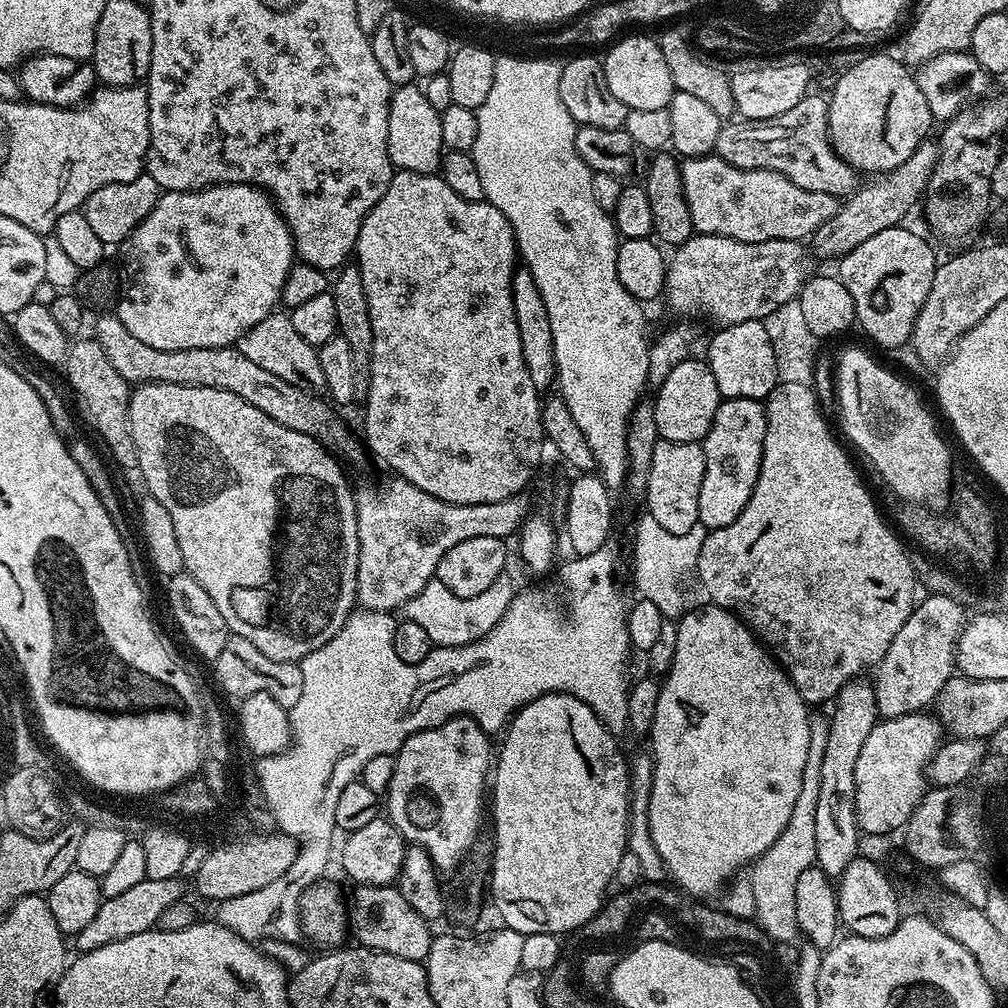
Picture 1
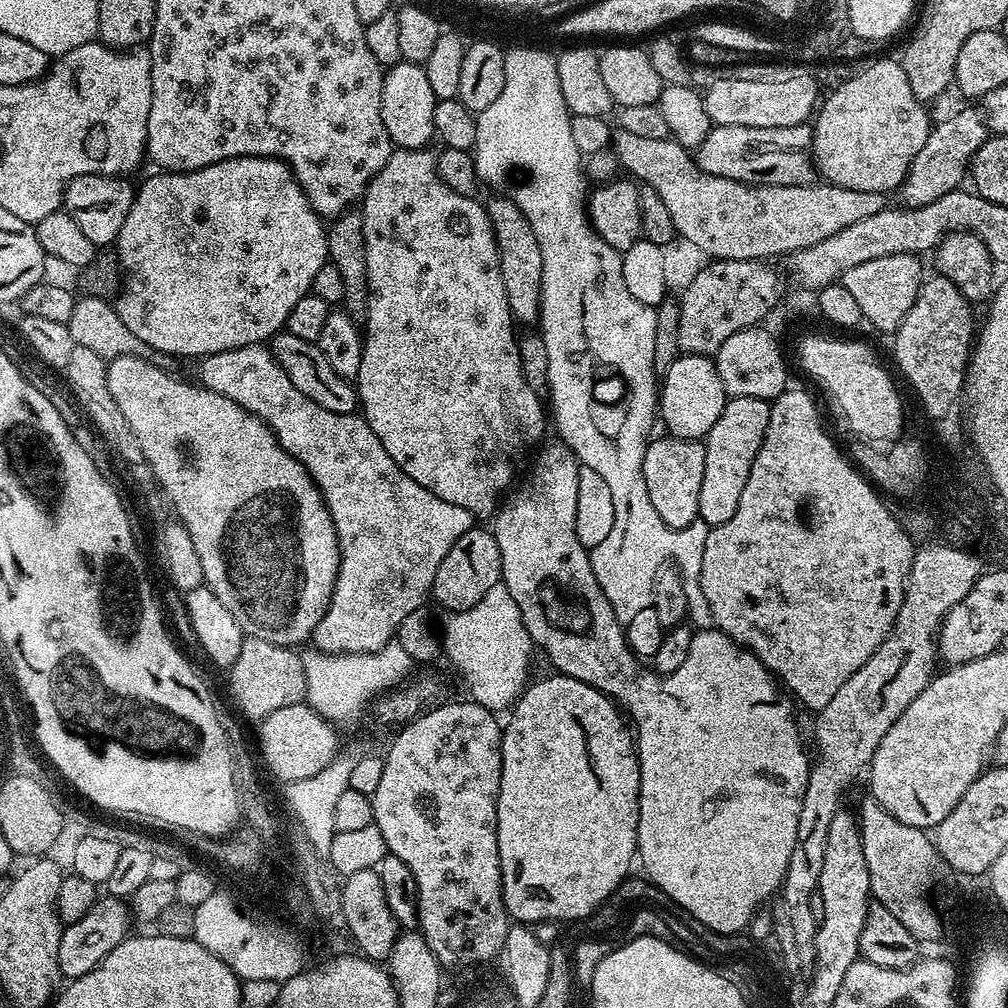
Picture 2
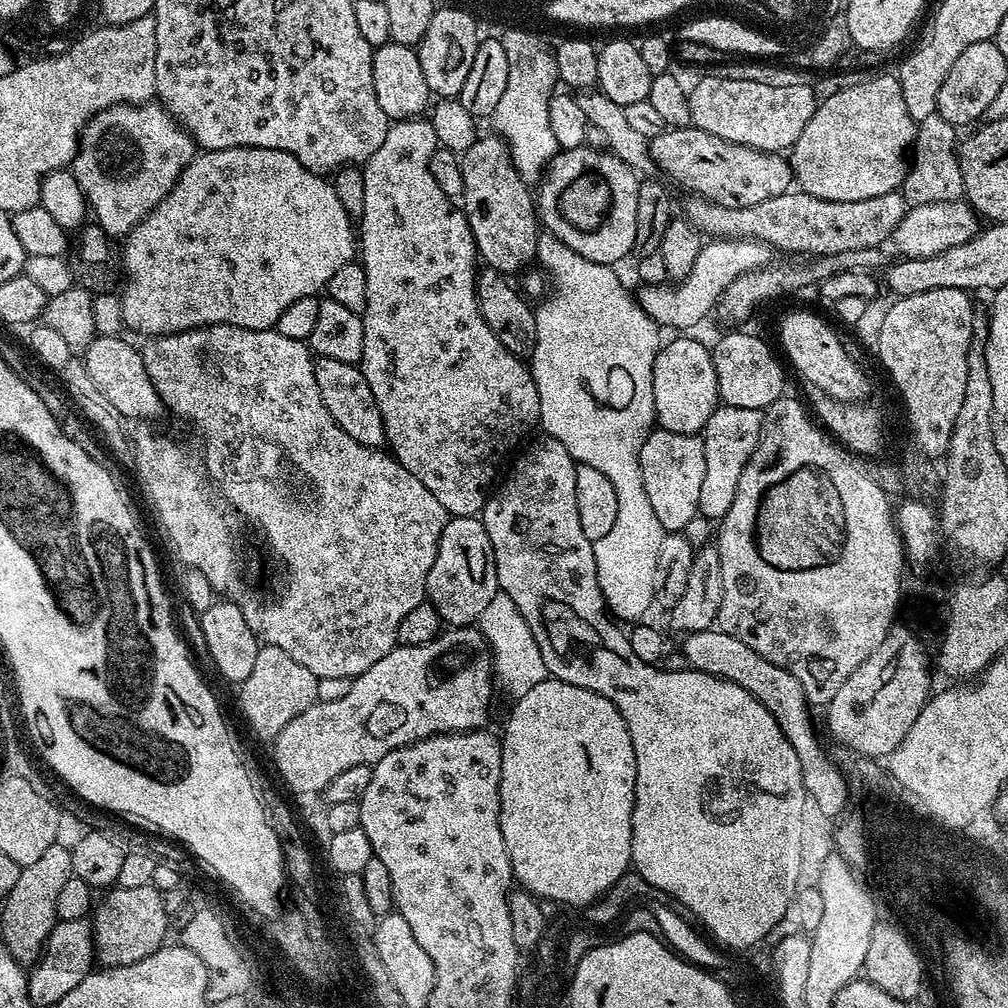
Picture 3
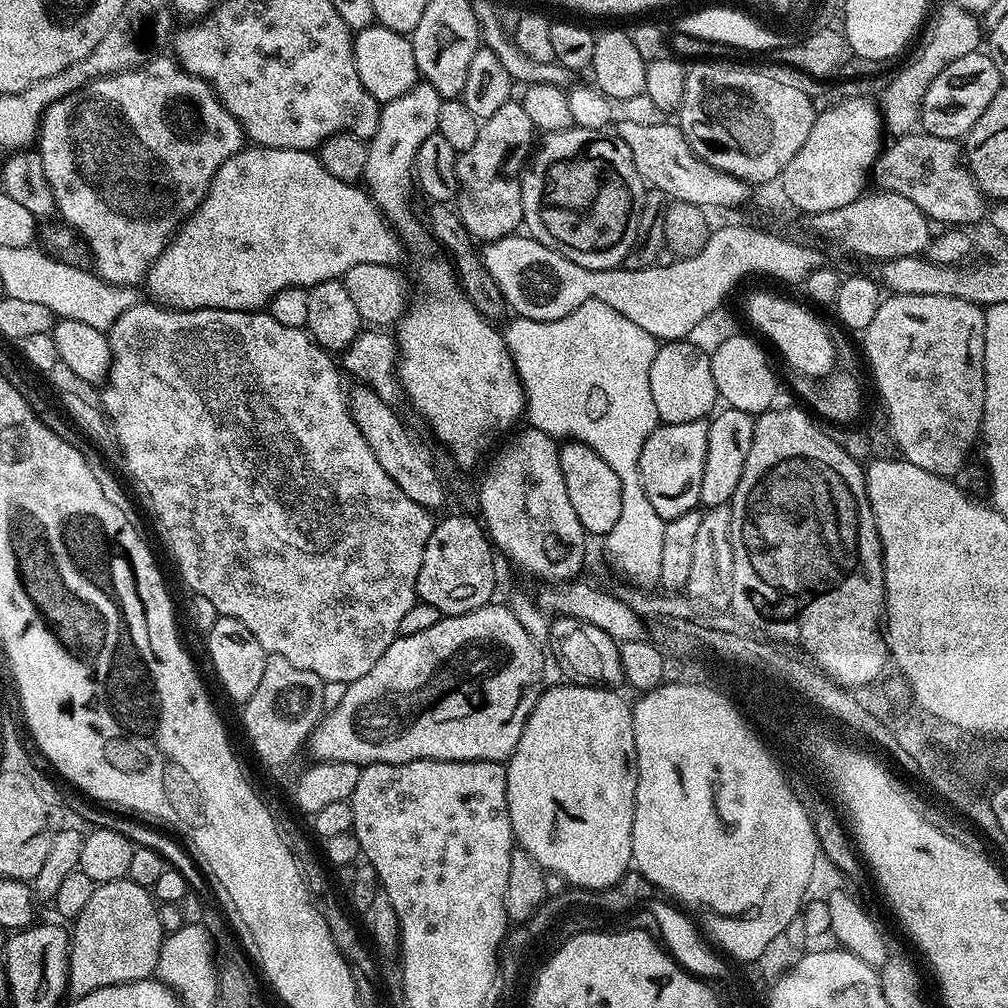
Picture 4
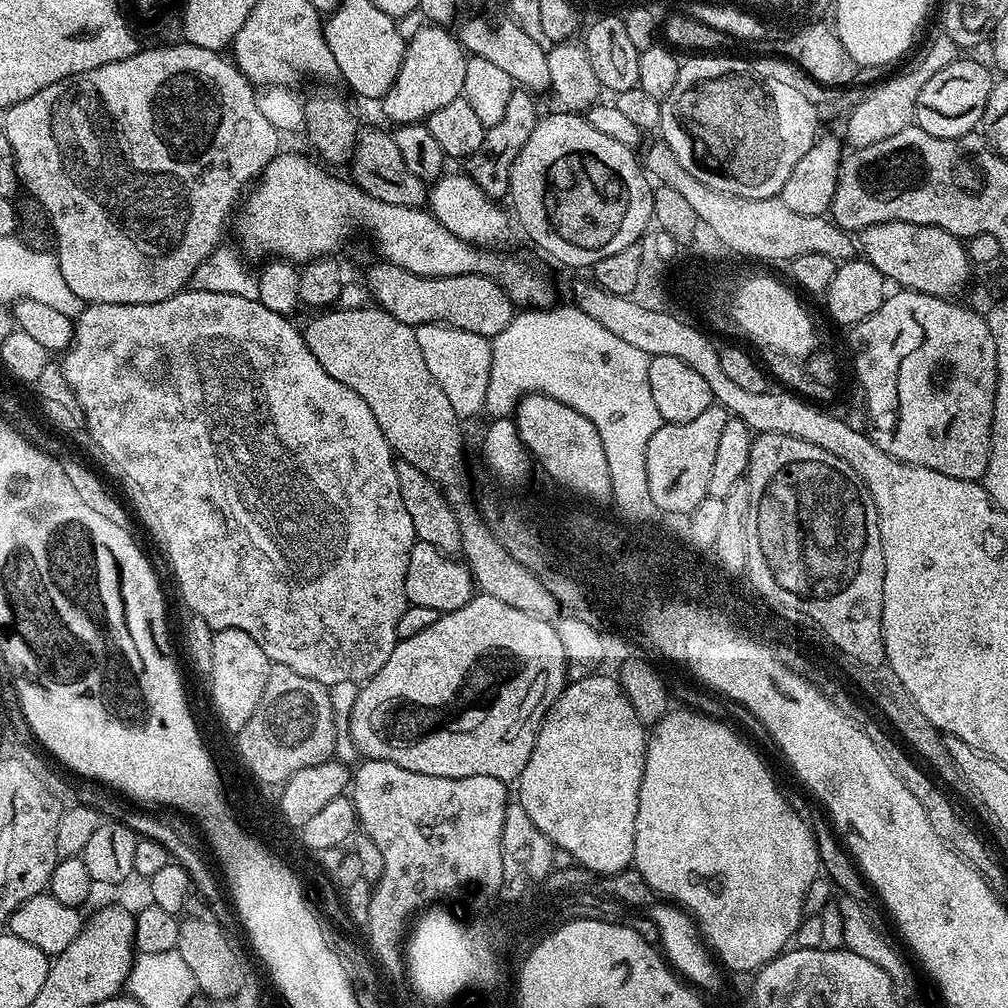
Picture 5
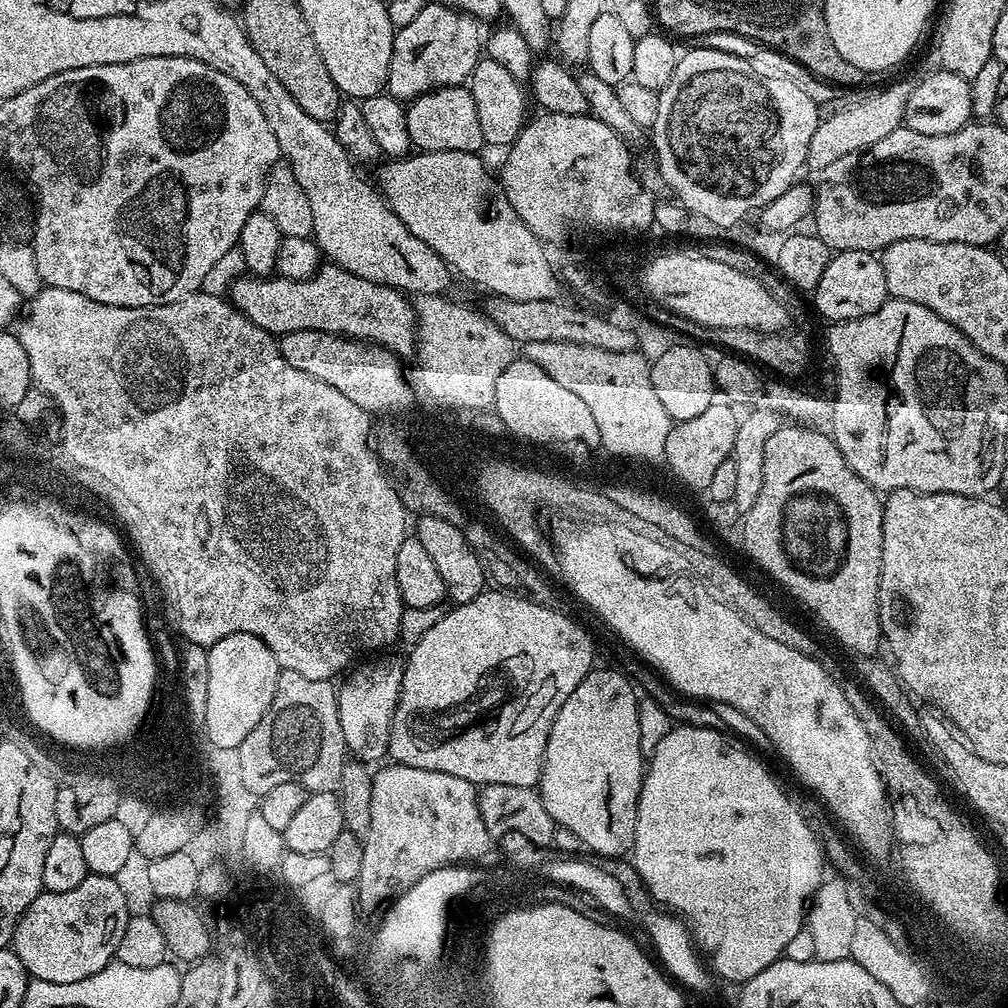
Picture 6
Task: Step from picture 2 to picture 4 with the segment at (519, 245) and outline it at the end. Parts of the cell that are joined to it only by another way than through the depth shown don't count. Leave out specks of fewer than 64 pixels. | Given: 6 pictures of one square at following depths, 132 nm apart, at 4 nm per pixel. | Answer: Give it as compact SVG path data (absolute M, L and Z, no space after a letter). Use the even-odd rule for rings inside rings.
M513 98L482 121L478 138L474 138L470 150L457 155L454 207L460 214L462 226L466 226L473 240L497 240L513 235L521 227L524 211L520 178L534 148L532 136L534 129L530 117L523 103Z

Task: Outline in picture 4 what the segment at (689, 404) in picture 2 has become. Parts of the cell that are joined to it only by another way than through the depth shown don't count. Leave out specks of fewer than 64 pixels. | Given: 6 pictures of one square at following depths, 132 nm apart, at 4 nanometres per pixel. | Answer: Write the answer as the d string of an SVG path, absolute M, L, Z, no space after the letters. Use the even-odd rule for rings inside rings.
M687 339L661 343L657 347L654 362L650 366L650 395L654 398L654 410L658 410L661 421L665 424L705 419L718 404L714 373L710 371L710 355L690 344Z

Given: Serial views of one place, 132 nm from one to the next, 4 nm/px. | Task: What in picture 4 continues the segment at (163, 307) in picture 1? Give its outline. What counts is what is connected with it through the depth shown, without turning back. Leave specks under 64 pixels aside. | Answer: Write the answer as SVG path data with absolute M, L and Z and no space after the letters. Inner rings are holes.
M245 146L239 152L230 157L226 162L222 162L222 166L218 166L218 170L214 174L214 178L210 182L208 192L204 196L204 201L196 208L196 211L180 225L176 235L172 237L172 243L167 244L162 250L162 254L152 263L152 268L149 270L146 277L146 285L148 284L148 292L153 301L157 304L165 305L169 308L217 308L218 310L242 310L243 312L259 312L267 309L268 303L274 298L274 294L278 294L287 288L313 288L318 282L326 282L327 280L335 280L343 278L350 270L350 266L362 266L362 262L374 262L375 264L391 264L393 266L399 265L400 260L400 244L402 245L401 237L398 235L395 228L388 223L384 213L380 211L380 207L375 204L372 197L368 195L363 187L356 184L347 184L338 178L334 178L334 174L330 174L330 170L326 170L322 166L319 155L315 151L303 152L297 148L261 148L259 146Z

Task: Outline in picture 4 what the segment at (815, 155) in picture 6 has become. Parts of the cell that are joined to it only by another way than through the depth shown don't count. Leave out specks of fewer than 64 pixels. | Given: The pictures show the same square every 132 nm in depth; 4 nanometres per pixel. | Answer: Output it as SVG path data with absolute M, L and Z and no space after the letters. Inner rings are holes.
M955 2L944 4L923 25L919 33L920 45L916 53L909 58L908 64L900 68L900 73L889 79L883 92L878 96L880 119L885 133L889 137L899 138L911 136L920 128L920 111L922 98L926 98L926 90L930 90L930 82L950 66L950 62L958 62L958 58L966 58L966 54L977 51L982 44L982 24L973 13L960 8ZM933 15L933 16L932 16ZM932 20L932 21L931 21ZM981 32L981 36L980 36Z

